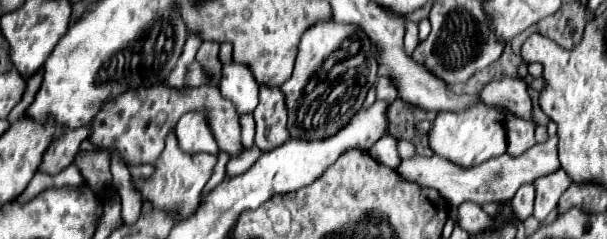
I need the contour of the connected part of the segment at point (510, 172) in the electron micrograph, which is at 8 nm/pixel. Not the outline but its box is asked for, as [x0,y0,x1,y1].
[398,137,560,205]

